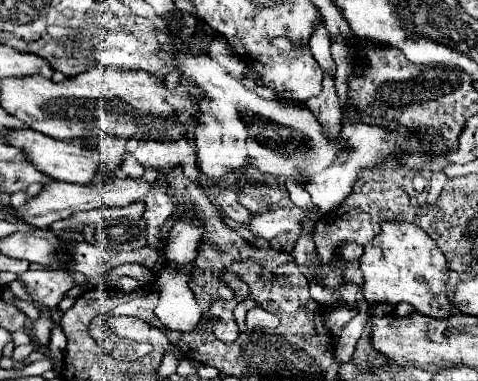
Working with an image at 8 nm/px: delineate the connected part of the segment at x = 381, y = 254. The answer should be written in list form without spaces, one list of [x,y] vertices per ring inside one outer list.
[[[383,222],[381,226],[381,234],[375,236],[367,246],[365,246],[365,254],[359,260],[359,268],[363,270],[365,276],[365,296],[367,302],[387,302],[391,306],[397,306],[399,302],[407,302],[415,308],[415,312],[419,314],[427,314],[437,318],[437,314],[449,314],[449,302],[447,298],[443,298],[443,294],[447,294],[447,260],[443,256],[443,252],[439,250],[439,246],[435,246],[435,242],[419,228],[413,226],[409,222]]]

